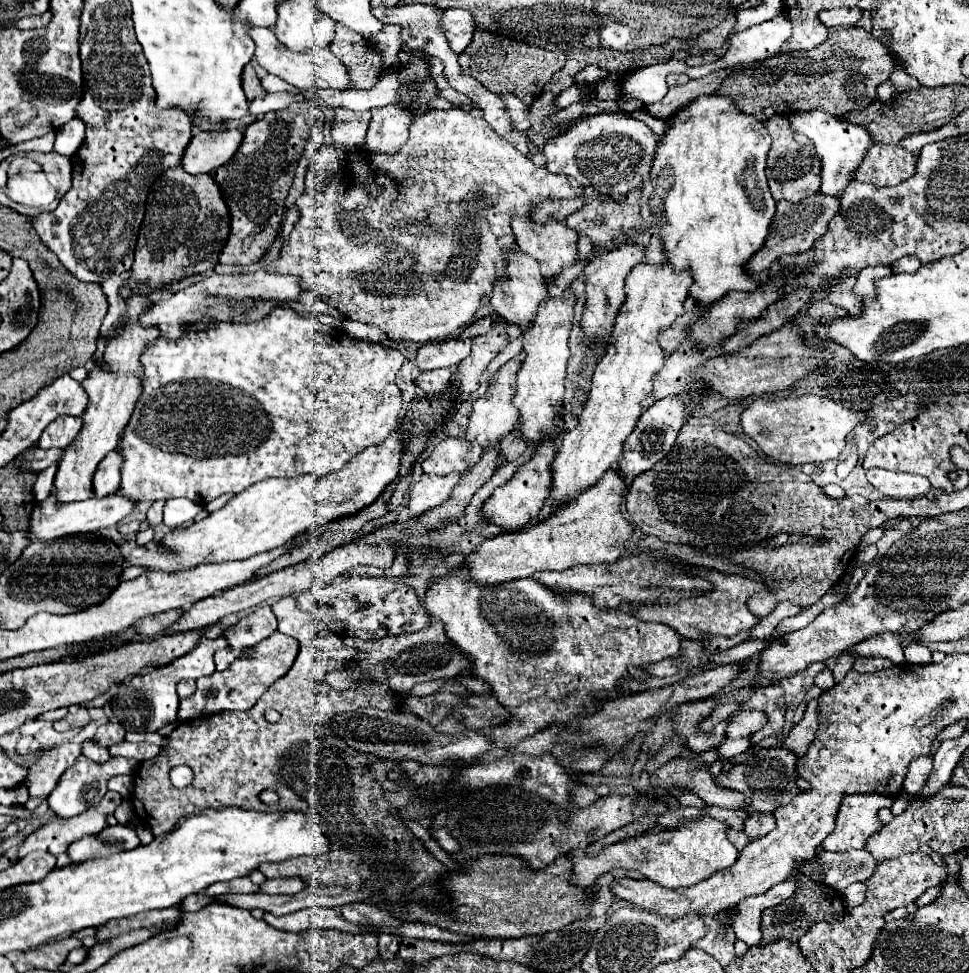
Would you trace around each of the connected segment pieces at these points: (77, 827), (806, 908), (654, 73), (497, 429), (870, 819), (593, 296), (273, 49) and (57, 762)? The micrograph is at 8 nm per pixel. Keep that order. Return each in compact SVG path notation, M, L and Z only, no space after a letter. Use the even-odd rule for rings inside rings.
M107 792L105 798L97 806L91 806L87 812L83 812L75 818L67 818L67 820L53 818L45 826L27 834L27 840L19 848L19 856L23 858L25 854L33 852L33 850L47 850L55 856L61 852L67 852L67 846L71 842L75 842L83 836L101 832L107 826L105 816L113 814L115 808L121 804L121 800L123 798L119 796L119 792Z
M807 878L797 880L797 884L799 884L799 888L795 890L795 894L791 898L787 898L787 902L771 906L763 912L763 922L761 922L763 942L761 942L761 946L763 944L767 946L767 944L771 944L775 940L781 940L781 938L797 942L801 938L801 934L805 934L807 928L813 926L815 922L819 922L819 920L833 922L833 920L839 920L843 916L843 904L841 904L839 892L831 890L823 882L811 882Z
M673 58L665 64L651 64L651 66L639 68L637 72L627 74L621 82L621 88L623 88L625 96L637 98L643 104L653 104L667 94L665 76L667 74L679 74L685 70L687 70L685 62L677 60L677 58Z
M515 356L513 360L509 360L507 364L503 364L493 380L489 382L489 388L485 392L485 396L477 398L473 402L473 412L469 416L469 428L465 434L465 440L475 440L479 442L483 448L491 446L491 444L499 444L519 422L519 410L515 410L513 406L513 394L515 394L515 380L517 380L517 370L521 366L521 358Z
M847 794L835 818L835 830L823 840L823 848L831 852L845 852L851 848L865 848L869 836L881 830L877 818L879 808L891 808L893 798L881 794Z
M623 244L617 250L597 256L585 266L583 274L585 274L585 286L587 286L587 304L585 304L581 326L587 340L597 338L599 334L609 334L613 330L615 314L619 312L619 306L625 302L625 278L631 272L631 268L643 260L643 252L645 252L645 246L641 244Z
M251 28L249 34L251 34L251 38L257 46L255 58L257 58L259 66L265 68L269 74L279 76L287 84L291 84L295 88L301 88L301 90L317 90L317 88L347 90L347 88L351 88L351 80L349 80L349 74L347 74L343 62L339 62L339 58L335 58L329 48L315 48L311 52L305 52L305 54L295 54L295 52L289 52L275 38L271 28Z
M65 742L45 750L29 768L29 774L23 782L29 788L31 798L47 798L57 786L59 776L75 762L77 756L81 756L81 744L77 742Z

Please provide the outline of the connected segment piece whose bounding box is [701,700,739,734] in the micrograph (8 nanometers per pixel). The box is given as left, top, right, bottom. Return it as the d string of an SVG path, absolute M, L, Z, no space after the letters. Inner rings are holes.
M725 702L725 704L721 704L721 706L717 706L705 720L703 720L703 724L701 724L701 730L703 732L711 732L713 730L713 726L715 724L719 724L719 722L723 722L723 720L727 720L735 710L739 708L739 702Z

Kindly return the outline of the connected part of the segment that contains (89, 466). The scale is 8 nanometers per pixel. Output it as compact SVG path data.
M131 296L125 298L125 312L119 316L119 334L115 334L115 338L111 338L111 342L107 342L105 352L103 352L103 362L107 362L107 366L111 366L113 370L99 370L99 366L89 366L89 376L81 382L81 386L85 388L87 396L89 396L89 404L87 410L83 412L81 420L83 426L79 430L79 434L75 436L75 440L65 448L65 454L59 462L59 470L55 476L55 496L61 502L69 502L69 500L87 500L93 494L93 474L97 470L97 464L103 460L103 456L107 456L107 452L115 450L117 442L119 442L119 434L123 430L123 426L127 424L127 420L133 414L135 402L139 400L141 394L141 380L139 380L139 372L141 372L141 364L139 364L139 356L143 352L143 348L153 342L159 336L159 328L155 326L141 326L139 324L139 316L145 314L153 302L145 296Z

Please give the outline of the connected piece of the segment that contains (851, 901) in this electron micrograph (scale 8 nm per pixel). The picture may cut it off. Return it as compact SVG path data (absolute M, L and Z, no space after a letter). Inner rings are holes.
M863 882L851 884L851 886L843 892L843 904L845 904L847 908L853 908L853 906L861 904L863 898L865 898L865 892L867 892L867 886L865 886Z

